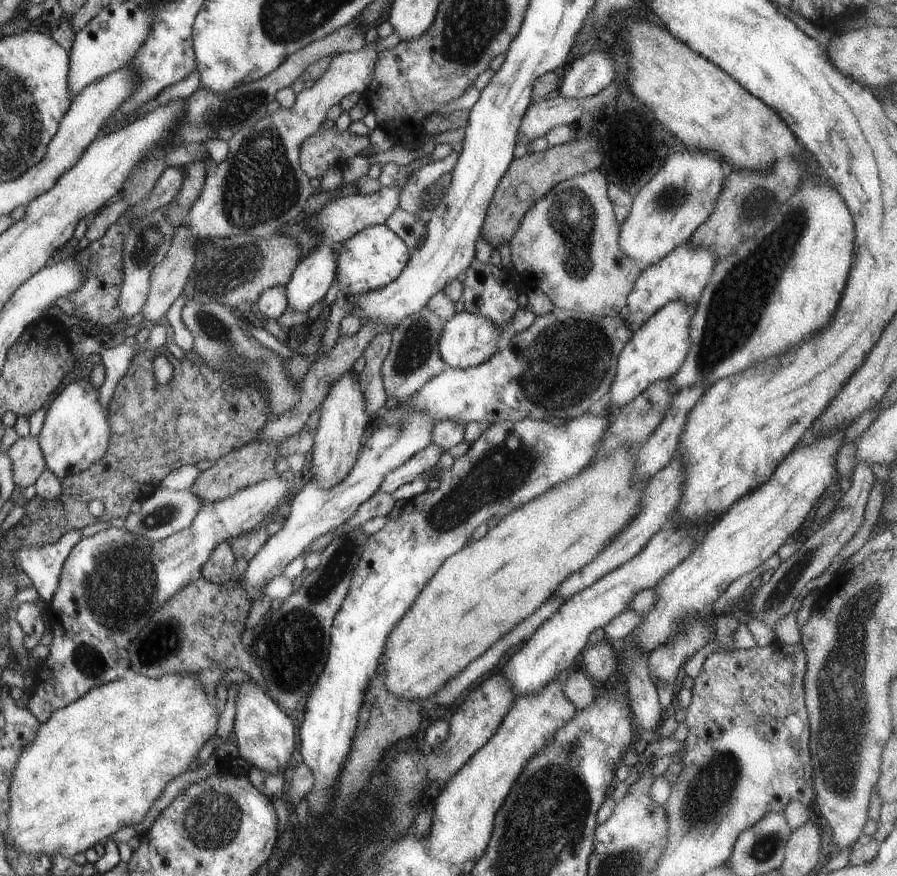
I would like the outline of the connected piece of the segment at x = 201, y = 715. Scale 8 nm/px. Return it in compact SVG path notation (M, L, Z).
M166 674L166 676L151 678L137 675L132 680L126 680L122 677L92 688L85 696L78 698L65 708L58 708L58 710L52 712L52 716L46 722L43 722L36 739L32 740L32 744L28 744L28 747L23 749L23 755L20 756L19 763L16 764L15 773L12 776L11 809L1 830L2 836L4 836L4 846L16 848L24 856L26 854L30 854L30 856L41 854L53 859L54 856L61 855L72 859L77 853L84 853L86 850L94 848L97 843L100 843L100 840L110 838L120 828L134 827L136 824L140 824L144 820L144 814L148 814L148 810L152 808L154 800L166 788L166 784L172 778L189 771L192 760L199 754L202 746L216 734L222 704L217 701L216 697L206 696L206 692L204 692L202 684L196 680L196 676Z

